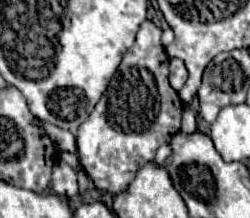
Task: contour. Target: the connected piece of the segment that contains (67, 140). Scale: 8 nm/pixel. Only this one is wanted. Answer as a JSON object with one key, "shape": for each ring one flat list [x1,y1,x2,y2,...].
{"shape":[[34,117,32,123,36,126,42,126,60,150,76,152,76,138,74,138,74,134,72,134,72,132,62,130,62,128,58,128,58,126,52,126,52,124,46,124,46,122,43,122,36,117]]}

